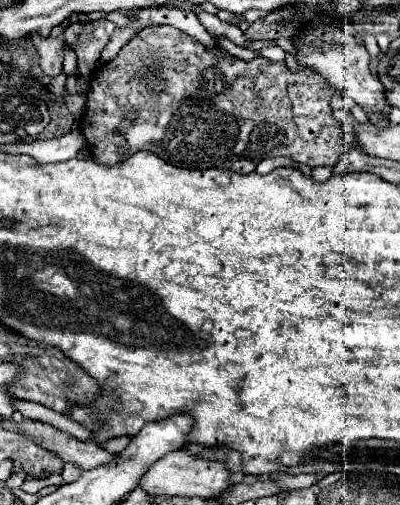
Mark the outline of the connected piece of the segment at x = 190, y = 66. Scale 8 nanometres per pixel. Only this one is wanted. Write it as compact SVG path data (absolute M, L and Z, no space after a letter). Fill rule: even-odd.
M148 26L148 28L140 30L140 32L118 52L118 56L116 56L114 60L110 60L108 64L100 66L100 68L94 72L92 84L90 84L90 92L88 92L86 112L84 112L84 132L82 132L82 134L84 134L84 138L86 138L86 144L88 144L88 148L90 148L92 158L94 158L96 162L116 164L116 162L120 162L130 150L128 150L128 148L122 148L122 146L124 146L122 142L110 142L110 136L114 134L116 128L120 128L120 124L128 122L128 120L124 120L124 114L126 114L128 110L136 110L140 122L152 122L152 124L162 126L162 128L166 130L166 138L164 138L162 142L154 144L154 146L152 146L152 152L158 154L162 160L166 160L166 162L170 162L170 164L178 164L178 162L180 162L182 168L220 168L220 166L222 166L222 168L228 168L228 170L246 174L246 172L252 172L252 170L256 168L256 164L262 162L262 160L268 158L268 156L272 156L272 158L276 158L276 156L288 156L288 158L292 158L294 162L306 164L306 166L310 166L310 168L316 168L316 166L334 166L334 164L340 160L340 156L344 154L344 150L346 150L346 140L344 140L342 122L338 122L338 120L332 118L332 108L330 108L330 98L332 98L332 96L334 96L334 88L332 88L320 74L316 74L316 72L310 70L310 68L300 68L300 70L294 70L294 72L292 72L292 70L288 70L288 66L286 66L284 62L270 62L270 60L266 60L266 58L254 58L254 60L248 60L248 62L246 62L246 60L234 58L234 56L230 56L230 54L226 54L226 52L222 52L222 50L206 48L206 46L202 46L198 40L194 40L192 36L180 32L180 30L174 28L174 26ZM146 60L148 60L148 64L158 64L158 62L162 62L162 66L160 66L160 76L164 78L166 86L164 86L164 90L162 90L158 96L156 96L156 92L152 92L152 88L148 86L146 80L138 78L138 70L140 70L142 64L146 64Z

